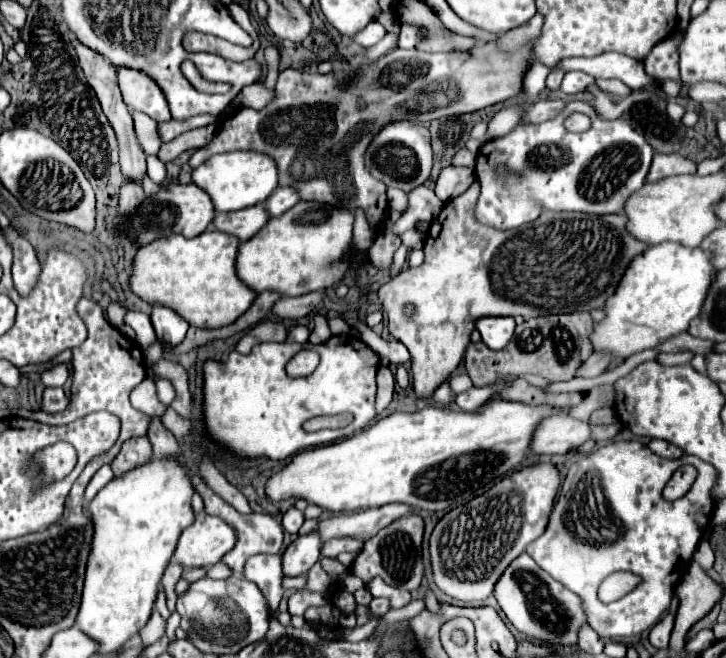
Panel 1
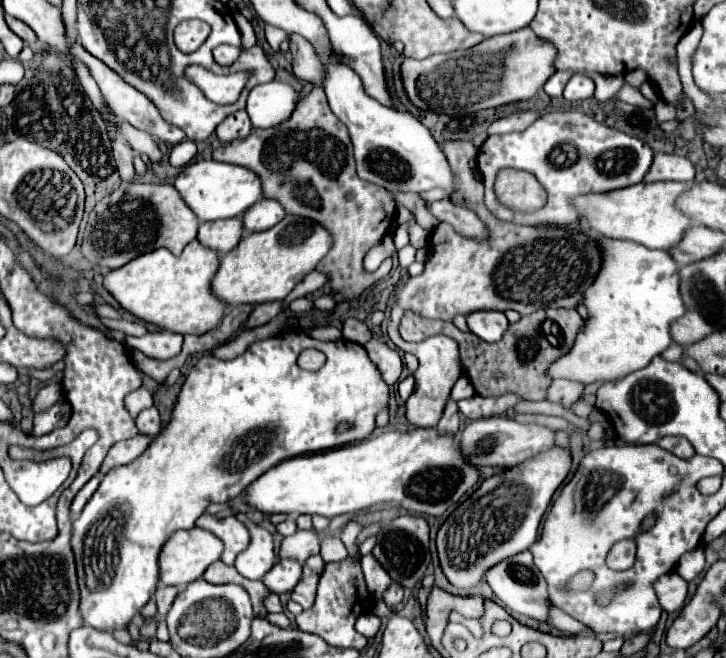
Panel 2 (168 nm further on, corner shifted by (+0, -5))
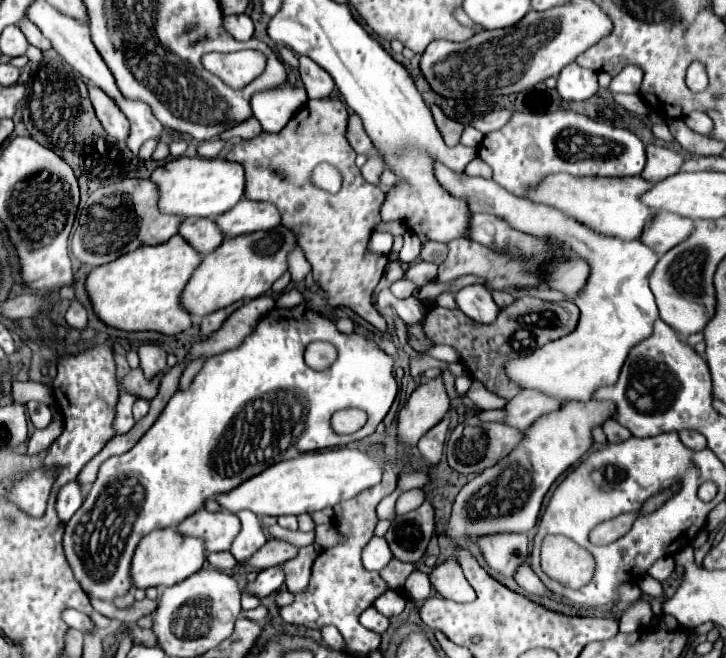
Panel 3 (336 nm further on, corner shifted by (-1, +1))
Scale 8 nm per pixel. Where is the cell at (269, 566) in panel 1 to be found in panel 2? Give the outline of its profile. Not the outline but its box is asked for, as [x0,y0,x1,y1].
[235,513,275,579]

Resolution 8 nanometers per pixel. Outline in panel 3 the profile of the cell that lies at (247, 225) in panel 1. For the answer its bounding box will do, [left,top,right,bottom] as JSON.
[180,217,224,255]

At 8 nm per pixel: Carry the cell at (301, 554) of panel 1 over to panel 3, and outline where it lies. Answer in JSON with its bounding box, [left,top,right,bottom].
[246,567,284,599]

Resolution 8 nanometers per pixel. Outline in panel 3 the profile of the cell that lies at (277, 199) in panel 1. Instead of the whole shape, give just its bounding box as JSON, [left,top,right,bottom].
[214,199,280,237]

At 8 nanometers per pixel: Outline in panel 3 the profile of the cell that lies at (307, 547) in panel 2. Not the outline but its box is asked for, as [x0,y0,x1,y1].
[240,539,298,571]

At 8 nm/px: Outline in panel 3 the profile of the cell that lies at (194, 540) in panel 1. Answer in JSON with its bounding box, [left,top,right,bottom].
[130,529,204,587]

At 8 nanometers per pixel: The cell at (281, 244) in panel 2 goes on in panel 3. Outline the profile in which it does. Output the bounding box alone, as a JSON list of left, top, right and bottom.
[180,225,296,317]

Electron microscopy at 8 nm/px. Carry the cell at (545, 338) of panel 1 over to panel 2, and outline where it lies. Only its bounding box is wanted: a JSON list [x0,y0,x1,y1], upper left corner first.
[399,309,585,401]

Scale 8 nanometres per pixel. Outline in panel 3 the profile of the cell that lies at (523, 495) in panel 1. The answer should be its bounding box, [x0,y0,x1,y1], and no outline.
[446,401,616,545]

